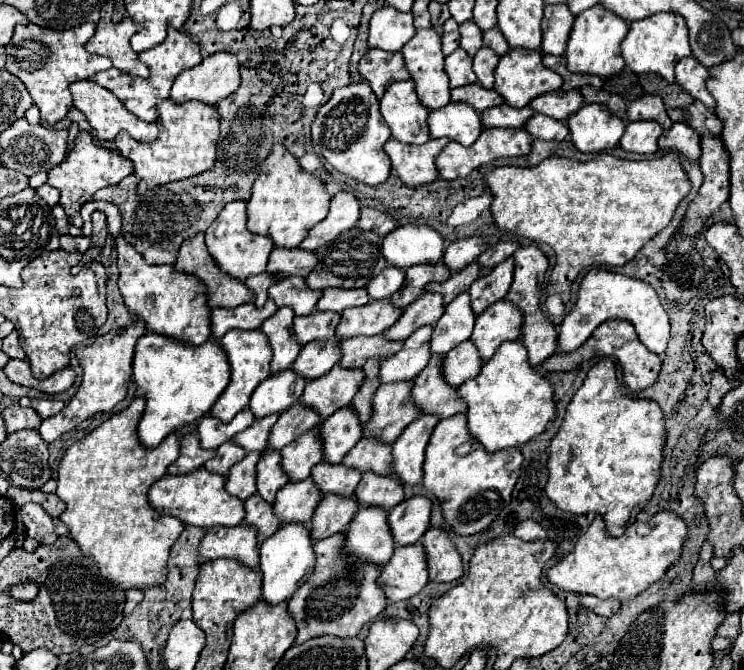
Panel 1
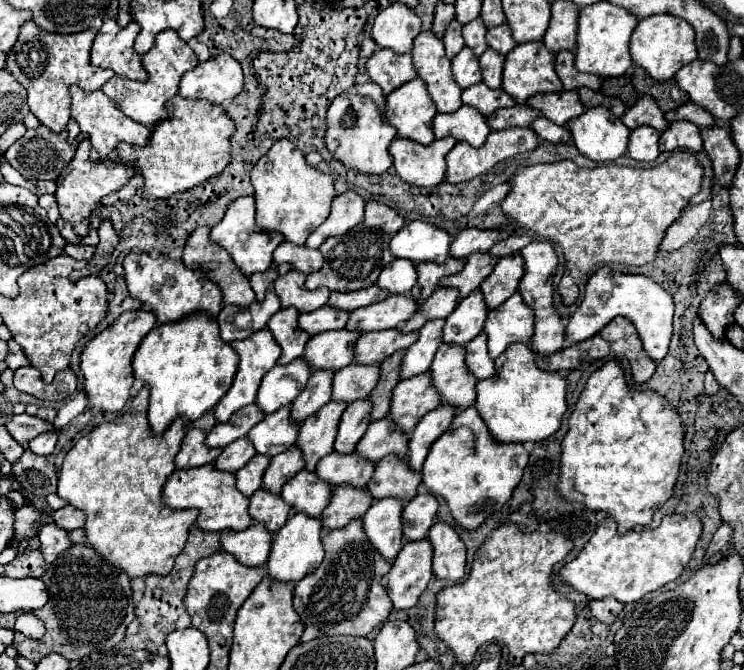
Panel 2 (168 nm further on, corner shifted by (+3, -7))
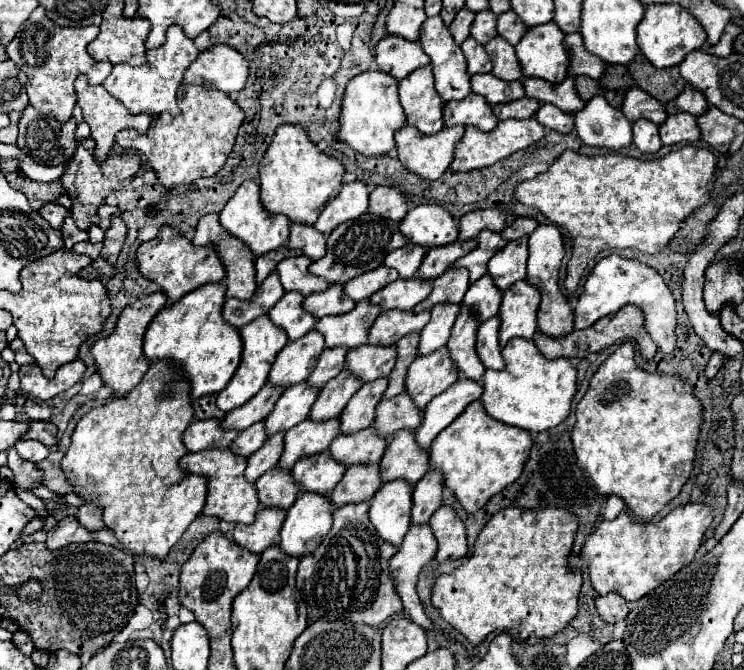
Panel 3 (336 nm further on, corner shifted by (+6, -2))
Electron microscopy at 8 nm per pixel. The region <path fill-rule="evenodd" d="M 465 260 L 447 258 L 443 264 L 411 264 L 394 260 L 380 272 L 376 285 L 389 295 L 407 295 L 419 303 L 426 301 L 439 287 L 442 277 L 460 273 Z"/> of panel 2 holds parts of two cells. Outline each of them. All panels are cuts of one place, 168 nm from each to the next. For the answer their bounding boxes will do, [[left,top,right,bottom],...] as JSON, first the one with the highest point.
[[411,258,465,303],[376,260,416,296]]

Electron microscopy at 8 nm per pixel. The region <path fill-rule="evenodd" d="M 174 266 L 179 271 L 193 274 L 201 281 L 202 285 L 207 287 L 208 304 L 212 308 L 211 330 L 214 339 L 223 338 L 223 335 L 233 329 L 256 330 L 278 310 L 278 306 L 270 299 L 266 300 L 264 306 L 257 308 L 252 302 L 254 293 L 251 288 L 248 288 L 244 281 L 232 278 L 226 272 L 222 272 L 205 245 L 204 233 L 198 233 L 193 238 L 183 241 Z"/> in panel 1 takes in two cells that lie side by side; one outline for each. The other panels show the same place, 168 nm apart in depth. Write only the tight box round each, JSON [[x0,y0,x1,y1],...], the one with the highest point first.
[[174,233,254,308],[212,299,278,339]]

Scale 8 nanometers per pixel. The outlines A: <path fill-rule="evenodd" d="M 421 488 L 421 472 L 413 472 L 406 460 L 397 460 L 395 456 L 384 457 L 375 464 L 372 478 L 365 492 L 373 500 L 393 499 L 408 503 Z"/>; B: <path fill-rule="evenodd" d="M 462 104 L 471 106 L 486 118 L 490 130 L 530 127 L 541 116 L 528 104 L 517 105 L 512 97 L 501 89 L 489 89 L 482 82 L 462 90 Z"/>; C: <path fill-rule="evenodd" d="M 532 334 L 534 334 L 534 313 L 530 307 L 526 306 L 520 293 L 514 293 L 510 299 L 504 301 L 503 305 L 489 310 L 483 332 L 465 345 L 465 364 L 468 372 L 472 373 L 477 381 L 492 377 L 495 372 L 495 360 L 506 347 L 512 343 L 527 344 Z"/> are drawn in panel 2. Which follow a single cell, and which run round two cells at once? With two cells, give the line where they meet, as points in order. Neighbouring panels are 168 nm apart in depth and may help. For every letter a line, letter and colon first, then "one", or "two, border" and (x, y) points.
A: one
B: two, border (515, 104), (500, 107), (484, 117)
C: two, border (483, 332), (486, 338), (487, 354), (494, 360)

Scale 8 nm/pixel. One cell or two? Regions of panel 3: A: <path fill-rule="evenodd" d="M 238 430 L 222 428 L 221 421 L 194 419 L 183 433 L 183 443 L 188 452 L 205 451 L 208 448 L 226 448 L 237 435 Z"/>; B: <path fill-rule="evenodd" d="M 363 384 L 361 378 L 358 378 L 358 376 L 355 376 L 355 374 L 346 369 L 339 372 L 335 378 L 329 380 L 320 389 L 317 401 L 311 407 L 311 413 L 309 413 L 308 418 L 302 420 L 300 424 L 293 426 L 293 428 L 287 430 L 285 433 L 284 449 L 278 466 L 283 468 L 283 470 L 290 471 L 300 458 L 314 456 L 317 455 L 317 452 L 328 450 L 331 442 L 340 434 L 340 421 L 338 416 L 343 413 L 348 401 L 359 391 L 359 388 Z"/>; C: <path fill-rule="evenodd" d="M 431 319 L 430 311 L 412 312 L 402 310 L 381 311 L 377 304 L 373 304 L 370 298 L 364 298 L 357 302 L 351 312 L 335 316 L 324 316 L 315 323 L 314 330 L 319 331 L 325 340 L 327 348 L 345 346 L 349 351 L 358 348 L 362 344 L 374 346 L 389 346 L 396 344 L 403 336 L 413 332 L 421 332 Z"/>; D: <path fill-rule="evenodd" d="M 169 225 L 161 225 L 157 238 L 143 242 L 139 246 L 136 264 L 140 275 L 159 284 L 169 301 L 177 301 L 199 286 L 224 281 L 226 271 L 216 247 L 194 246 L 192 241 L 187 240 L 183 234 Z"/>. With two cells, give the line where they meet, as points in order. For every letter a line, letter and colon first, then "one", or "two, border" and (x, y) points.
A: one
B: two, border (308, 417), (317, 421), (337, 417)
C: two, border (382, 311), (370, 326), (367, 337), (368, 342)
D: one

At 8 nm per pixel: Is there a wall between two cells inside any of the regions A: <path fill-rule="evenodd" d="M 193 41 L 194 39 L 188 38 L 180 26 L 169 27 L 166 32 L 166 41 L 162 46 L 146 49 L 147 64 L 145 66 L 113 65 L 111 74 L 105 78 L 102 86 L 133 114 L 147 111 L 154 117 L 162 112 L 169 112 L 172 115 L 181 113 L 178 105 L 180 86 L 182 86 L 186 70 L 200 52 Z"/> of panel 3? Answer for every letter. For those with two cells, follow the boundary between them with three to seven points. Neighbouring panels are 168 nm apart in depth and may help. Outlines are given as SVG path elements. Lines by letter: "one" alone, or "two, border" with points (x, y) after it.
A: one

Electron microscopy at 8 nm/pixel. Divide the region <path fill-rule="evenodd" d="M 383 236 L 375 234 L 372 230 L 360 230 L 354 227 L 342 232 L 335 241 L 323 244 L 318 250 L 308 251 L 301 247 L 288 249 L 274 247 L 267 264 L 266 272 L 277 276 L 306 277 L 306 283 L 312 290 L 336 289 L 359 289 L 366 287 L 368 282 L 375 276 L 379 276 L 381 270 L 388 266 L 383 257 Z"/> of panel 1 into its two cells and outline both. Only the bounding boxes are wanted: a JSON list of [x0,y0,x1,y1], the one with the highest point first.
[[306,227,388,290],[266,247,317,277]]

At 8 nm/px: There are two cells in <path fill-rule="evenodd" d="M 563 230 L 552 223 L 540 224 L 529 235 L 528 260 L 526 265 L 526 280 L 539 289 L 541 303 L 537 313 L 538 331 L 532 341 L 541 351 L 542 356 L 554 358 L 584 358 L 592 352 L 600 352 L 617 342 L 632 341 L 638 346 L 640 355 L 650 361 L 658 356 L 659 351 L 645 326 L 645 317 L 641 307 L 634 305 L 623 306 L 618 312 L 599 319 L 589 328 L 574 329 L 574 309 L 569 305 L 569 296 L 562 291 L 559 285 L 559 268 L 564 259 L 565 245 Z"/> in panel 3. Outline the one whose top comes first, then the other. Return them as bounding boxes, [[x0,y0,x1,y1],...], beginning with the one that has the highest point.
[[526,223,574,338],[532,305,659,361]]

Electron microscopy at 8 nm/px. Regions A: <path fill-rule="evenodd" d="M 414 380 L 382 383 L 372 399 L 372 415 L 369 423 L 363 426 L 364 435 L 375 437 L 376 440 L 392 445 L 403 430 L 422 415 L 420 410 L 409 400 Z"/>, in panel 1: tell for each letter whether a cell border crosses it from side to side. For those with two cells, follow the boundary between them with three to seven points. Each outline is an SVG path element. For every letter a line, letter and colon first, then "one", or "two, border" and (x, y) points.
A: one

